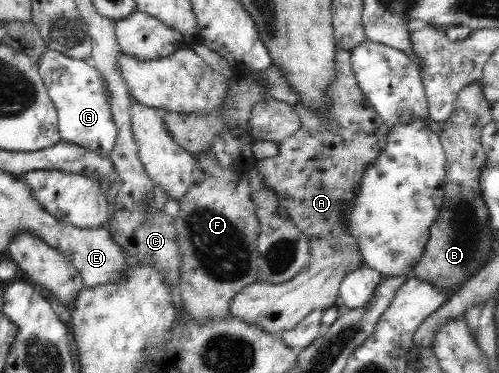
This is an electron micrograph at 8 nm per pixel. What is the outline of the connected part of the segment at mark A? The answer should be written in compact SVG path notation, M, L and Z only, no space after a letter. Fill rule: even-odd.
M337 48L334 61L334 78L329 82L326 93L328 100L326 108L320 113L313 112L309 106L305 106L299 98L299 94L289 86L285 72L271 64L269 69L254 72L255 80L265 80L267 95L279 101L284 101L293 106L295 113L301 120L301 127L287 139L283 139L279 146L279 155L267 159L258 160L257 172L261 174L265 184L277 193L279 206L288 212L289 218L307 237L311 261L305 265L293 279L283 283L271 284L257 281L246 285L233 297L230 307L230 315L237 317L247 324L257 324L263 331L279 334L285 330L293 329L303 318L309 316L311 311L321 309L325 311L333 308L339 294L339 286L346 273L360 268L364 259L359 253L355 238L347 236L347 228L344 227L343 211L353 203L355 192L361 187L361 177L365 173L365 166L376 161L378 153L385 147L386 135L390 125L381 119L369 100L363 95L352 72L350 52Z

